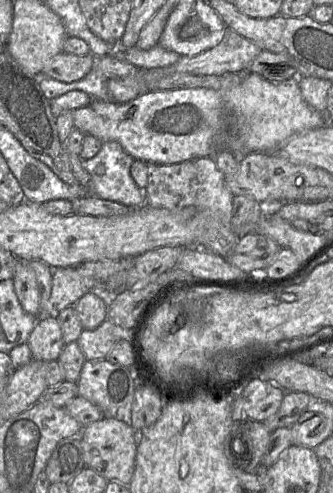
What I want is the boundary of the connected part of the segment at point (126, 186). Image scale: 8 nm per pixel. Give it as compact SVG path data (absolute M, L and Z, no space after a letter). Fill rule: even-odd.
M103 142L93 158L82 160L82 167L87 166L87 172L91 175L88 195L131 208L141 207L145 204L145 189L139 188L130 174L134 161L135 159L126 153L118 142ZM99 164L105 167L105 173L102 175L96 173Z

